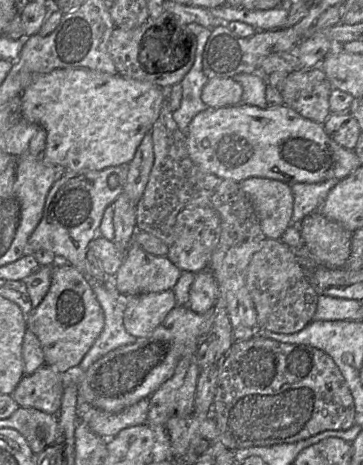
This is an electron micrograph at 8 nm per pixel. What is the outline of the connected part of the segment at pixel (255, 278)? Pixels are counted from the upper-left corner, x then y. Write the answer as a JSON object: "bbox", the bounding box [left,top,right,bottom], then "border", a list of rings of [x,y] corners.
{"bbox":[246,239,319,334],"border":[[[265,239],[250,260],[246,283],[260,328],[275,333],[293,334],[312,321],[319,295],[309,283],[295,252],[281,240]]]}

